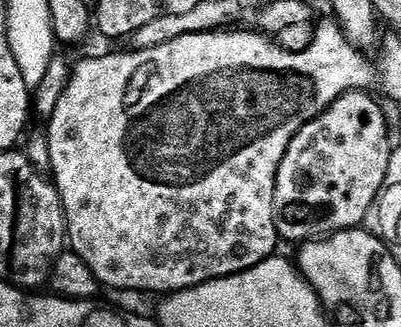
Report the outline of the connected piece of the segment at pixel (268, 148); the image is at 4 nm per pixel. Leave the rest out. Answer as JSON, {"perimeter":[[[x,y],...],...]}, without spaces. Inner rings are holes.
{"perimeter":[[[320,22],[316,26],[315,35],[311,38],[311,43],[303,51],[287,51],[284,47],[280,47],[274,39],[267,38],[266,35],[255,29],[250,29],[251,31],[220,29],[208,31],[202,35],[177,37],[173,41],[165,41],[165,45],[153,45],[153,49],[141,49],[140,51],[126,49],[127,51],[119,51],[116,55],[99,55],[96,59],[83,59],[79,64],[75,63],[70,68],[70,78],[67,80],[66,87],[57,101],[56,108],[53,109],[53,113],[49,117],[48,123],[51,124],[47,127],[47,155],[51,158],[52,172],[50,171],[50,174],[53,176],[55,187],[59,190],[59,197],[63,202],[63,212],[67,218],[67,239],[69,240],[70,250],[79,255],[81,261],[85,261],[85,265],[89,265],[89,269],[95,274],[95,280],[100,285],[104,288],[116,287],[119,291],[156,291],[159,297],[163,297],[173,291],[184,291],[214,279],[224,279],[230,275],[248,271],[256,267],[261,261],[270,259],[276,254],[275,243],[278,244],[280,242],[280,237],[279,231],[275,227],[275,178],[277,177],[277,169],[289,149],[289,141],[293,141],[293,137],[306,123],[313,121],[325,109],[329,109],[329,105],[333,105],[333,101],[337,101],[349,91],[367,91],[375,83],[375,67],[366,59],[368,56],[347,39],[346,33],[344,33],[338,22],[330,22]]]}

